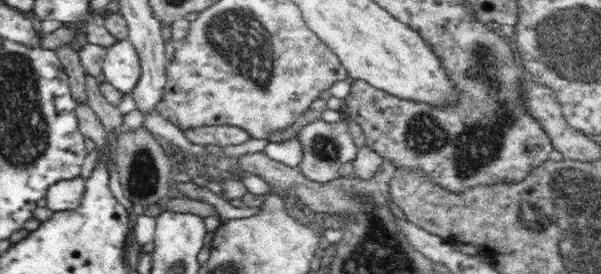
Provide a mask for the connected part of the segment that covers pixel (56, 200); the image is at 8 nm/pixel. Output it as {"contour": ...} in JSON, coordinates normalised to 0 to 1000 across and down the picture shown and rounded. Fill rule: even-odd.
{"contour":[[[133,642],[125,653],[87,672],[77,704],[77,755],[88,774],[120,770],[133,755],[143,657]]]}

